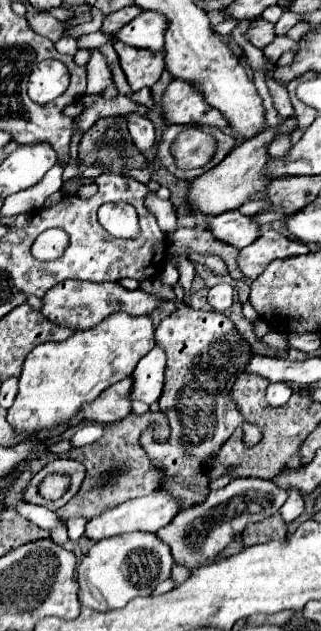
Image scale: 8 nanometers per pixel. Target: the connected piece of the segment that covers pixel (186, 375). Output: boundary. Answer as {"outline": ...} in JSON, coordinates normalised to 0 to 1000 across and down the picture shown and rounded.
{"outline":[[[486,439],[449,445],[433,455],[551,483],[551,491],[483,523],[483,542],[520,561],[514,612],[495,631],[495,650],[520,659],[533,688],[514,700],[439,694],[439,707],[458,713],[470,732],[483,732],[483,742],[514,748],[502,777],[558,789],[570,808],[583,802],[614,802],[645,789],[657,767],[657,761],[645,761],[645,732],[720,685],[763,669],[720,631],[720,612],[732,609],[732,599],[763,590],[757,580],[769,580],[769,567],[782,567],[788,555],[701,498],[626,494],[558,482],[533,455]]]}

